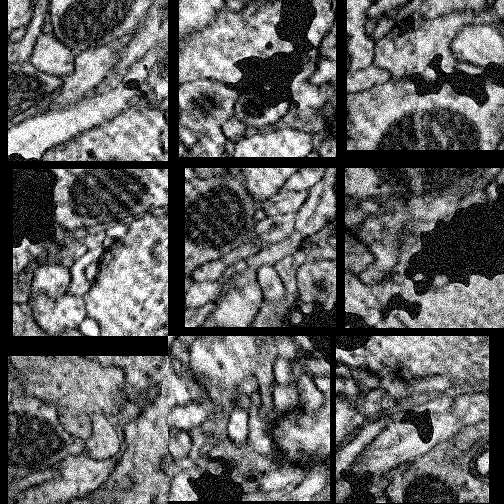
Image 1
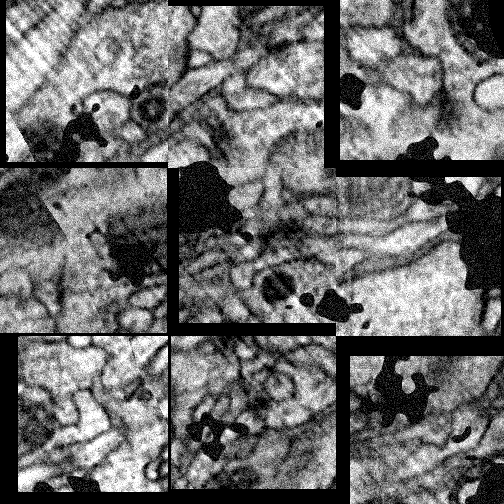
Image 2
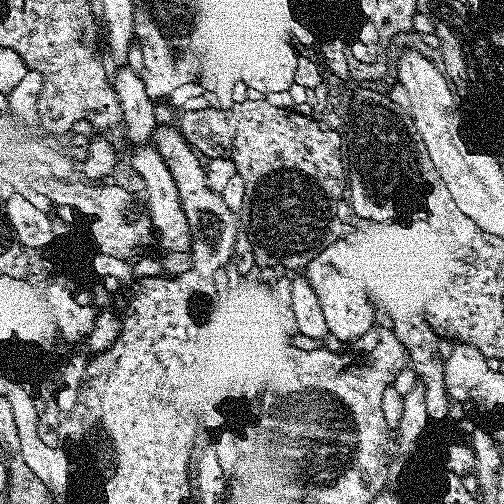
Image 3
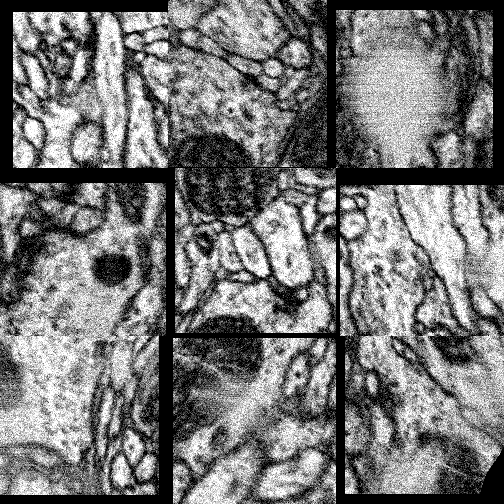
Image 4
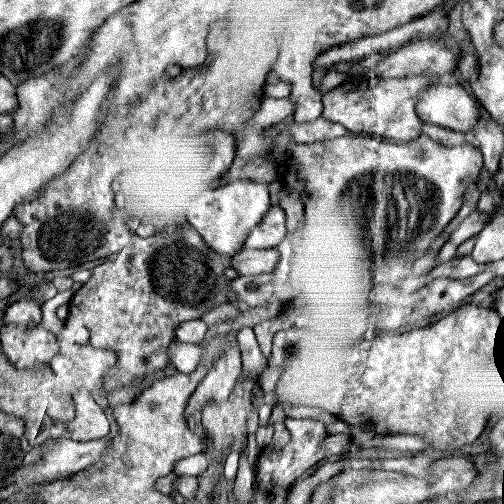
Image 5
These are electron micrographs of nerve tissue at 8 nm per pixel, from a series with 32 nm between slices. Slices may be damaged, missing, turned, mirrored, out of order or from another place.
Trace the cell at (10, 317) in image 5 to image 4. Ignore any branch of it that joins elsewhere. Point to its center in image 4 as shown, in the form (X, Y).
(294, 55)

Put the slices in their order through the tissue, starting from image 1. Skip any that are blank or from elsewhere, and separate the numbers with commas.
1, 5, 2, 3, 4

